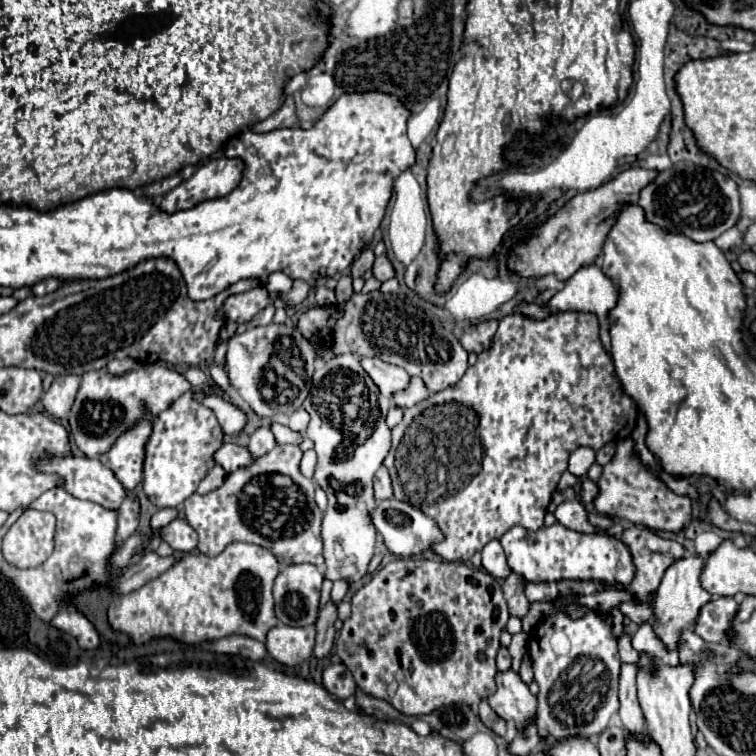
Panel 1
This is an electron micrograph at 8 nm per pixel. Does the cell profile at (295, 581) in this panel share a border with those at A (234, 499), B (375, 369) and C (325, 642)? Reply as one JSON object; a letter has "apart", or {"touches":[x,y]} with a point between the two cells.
{"A":{"touches":[303,563]},"B":"apart","C":{"touches":[317,617]}}

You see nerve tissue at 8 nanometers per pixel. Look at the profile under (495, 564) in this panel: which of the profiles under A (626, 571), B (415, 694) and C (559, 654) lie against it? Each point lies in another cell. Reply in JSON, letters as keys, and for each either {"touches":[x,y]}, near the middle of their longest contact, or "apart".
{"A":{"touches":[505,555]},"B":{"touches":[489,573]},"C":"apart"}

